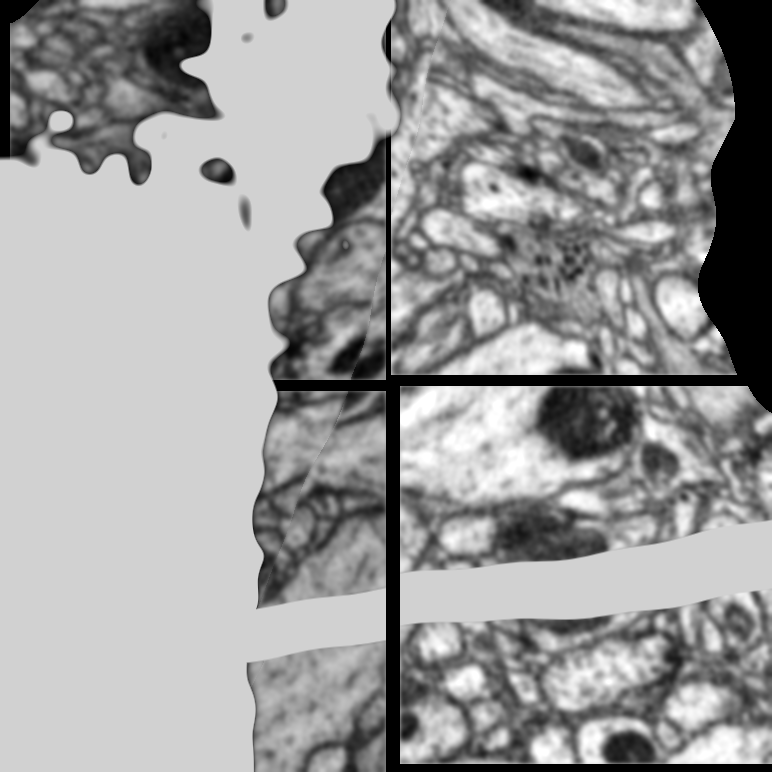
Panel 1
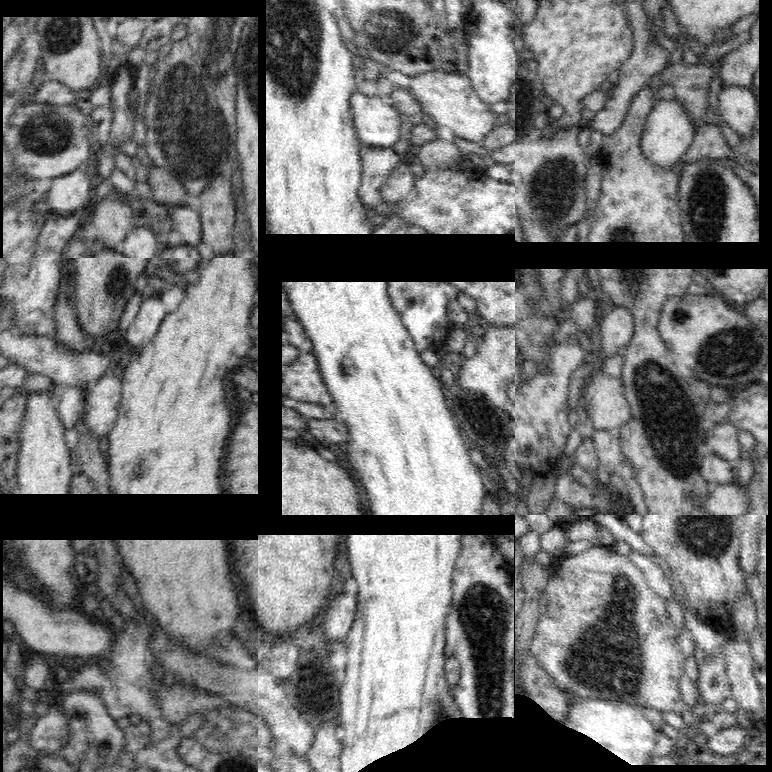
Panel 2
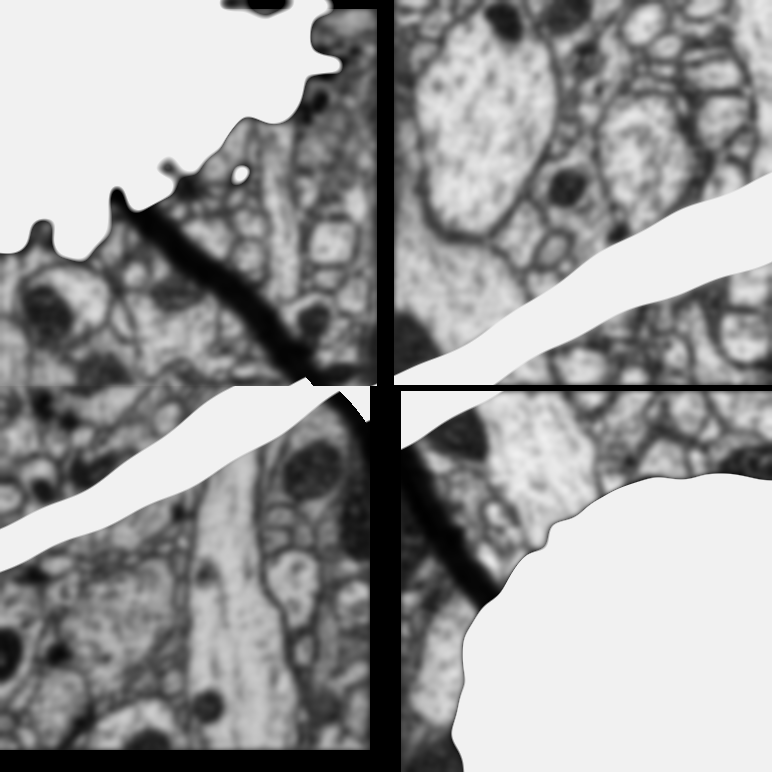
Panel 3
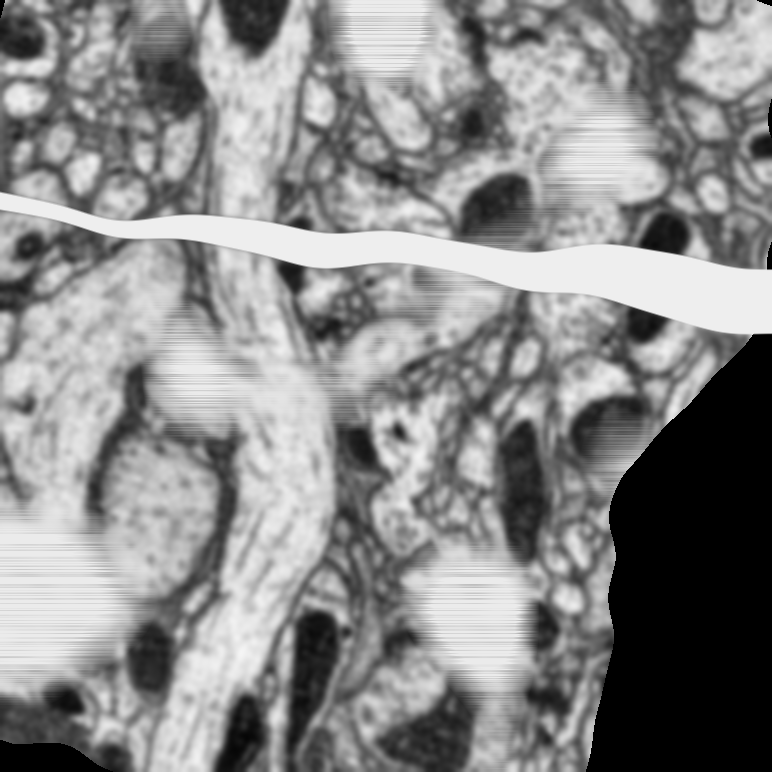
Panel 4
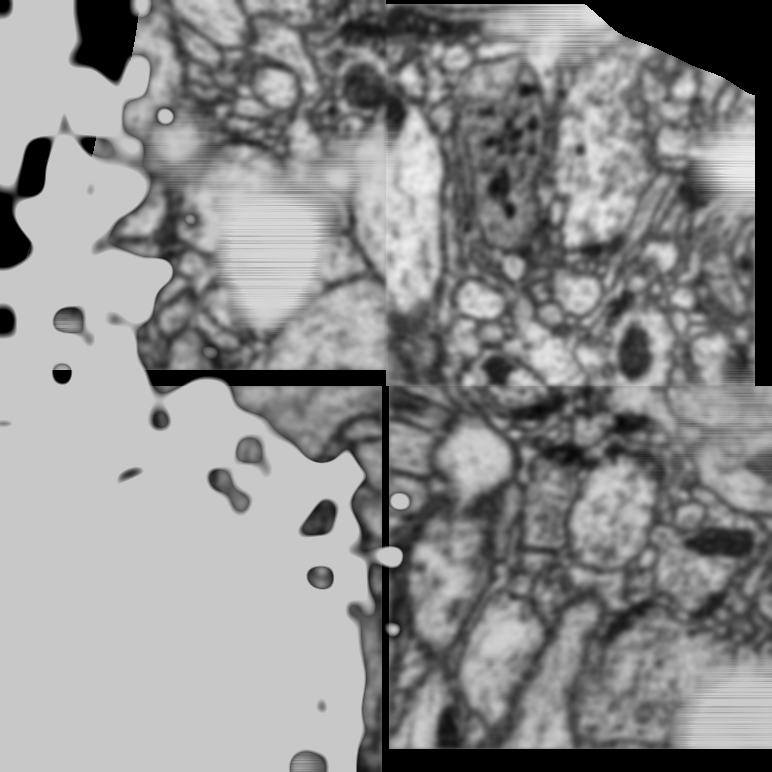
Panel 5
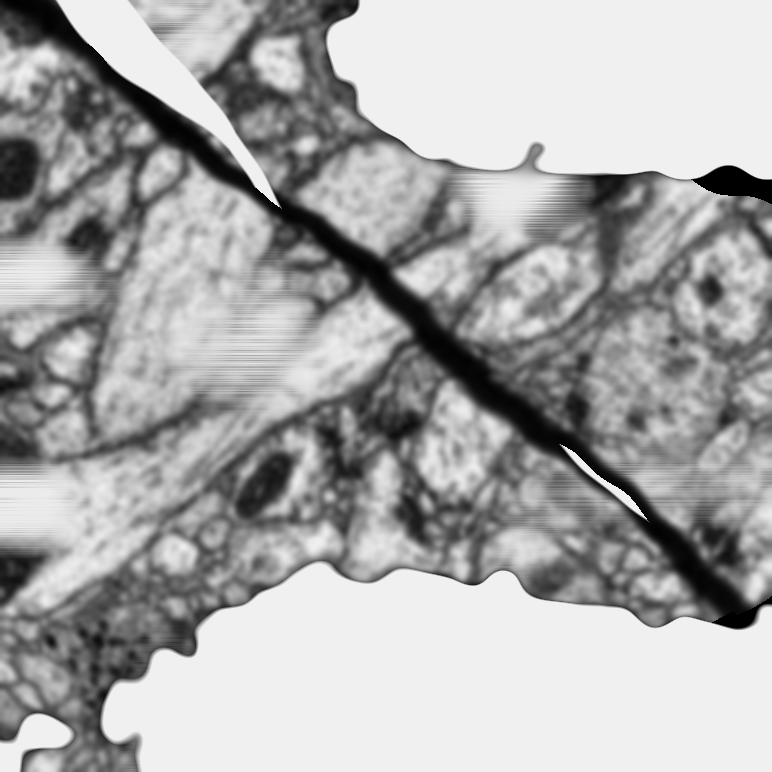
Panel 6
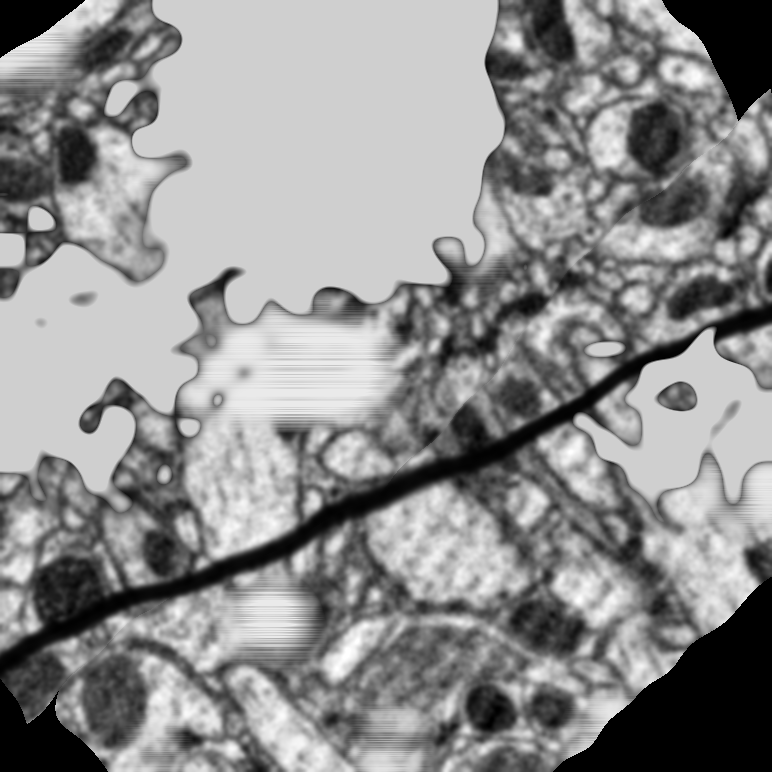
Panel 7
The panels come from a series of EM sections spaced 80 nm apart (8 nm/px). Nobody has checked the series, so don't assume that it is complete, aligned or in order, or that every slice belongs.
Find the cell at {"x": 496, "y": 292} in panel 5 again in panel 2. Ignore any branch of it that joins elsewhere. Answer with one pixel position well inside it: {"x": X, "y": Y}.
{"x": 376, "y": 121}

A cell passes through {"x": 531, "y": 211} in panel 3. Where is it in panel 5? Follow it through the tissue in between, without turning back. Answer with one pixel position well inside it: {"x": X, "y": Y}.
{"x": 339, "y": 259}

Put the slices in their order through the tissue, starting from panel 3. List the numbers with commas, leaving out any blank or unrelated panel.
3, 7, 5, 6, 1, 4, 2

